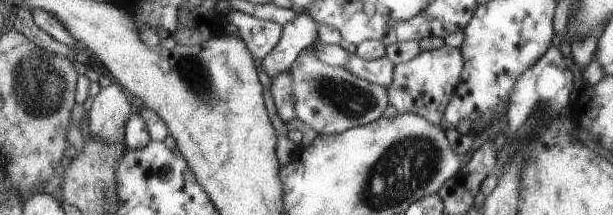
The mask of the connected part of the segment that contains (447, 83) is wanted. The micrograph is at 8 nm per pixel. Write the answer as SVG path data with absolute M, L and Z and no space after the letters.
M443 44L433 50L420 50L411 60L394 65L392 79L388 84L389 104L399 114L420 114L430 123L438 125L439 119L444 116L444 109L461 81L463 68L464 58L457 47Z

